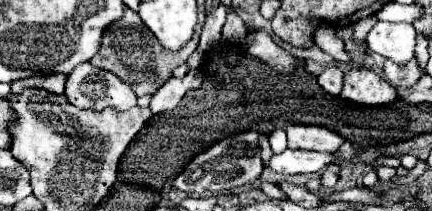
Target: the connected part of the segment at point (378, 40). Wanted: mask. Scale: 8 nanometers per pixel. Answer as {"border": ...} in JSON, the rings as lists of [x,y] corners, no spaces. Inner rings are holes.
{"border":[[[378,21],[368,37],[368,49],[388,57],[396,63],[406,63],[414,57],[416,45],[416,31],[410,23],[384,23]]]}

